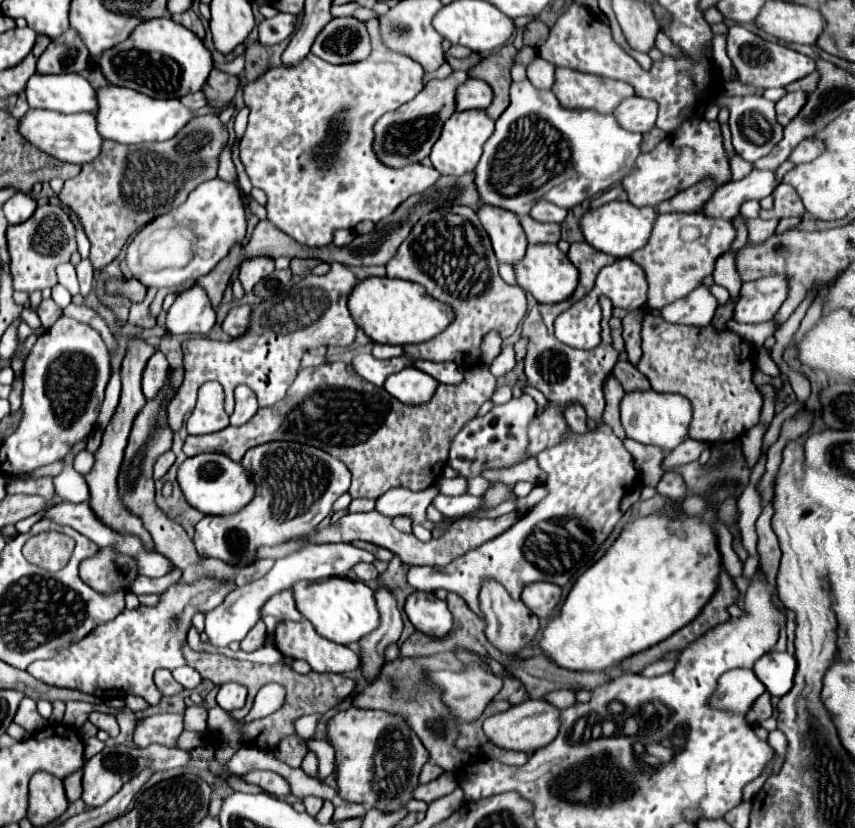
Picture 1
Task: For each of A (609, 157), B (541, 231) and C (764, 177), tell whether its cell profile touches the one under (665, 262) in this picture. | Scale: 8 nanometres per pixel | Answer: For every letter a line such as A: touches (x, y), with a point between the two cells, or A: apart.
A: apart
B: apart
C: touches (713, 217)

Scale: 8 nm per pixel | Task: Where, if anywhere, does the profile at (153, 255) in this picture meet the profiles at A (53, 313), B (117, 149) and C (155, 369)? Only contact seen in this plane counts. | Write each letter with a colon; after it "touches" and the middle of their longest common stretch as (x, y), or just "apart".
A: apart
B: touches (194, 189)
C: apart

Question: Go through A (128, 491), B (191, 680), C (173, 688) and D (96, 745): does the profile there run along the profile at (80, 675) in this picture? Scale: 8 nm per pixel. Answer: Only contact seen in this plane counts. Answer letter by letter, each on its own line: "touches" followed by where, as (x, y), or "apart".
A: touches (208, 575)
B: touches (178, 667)
C: touches (154, 680)
D: apart

